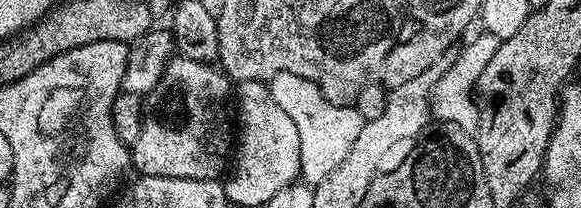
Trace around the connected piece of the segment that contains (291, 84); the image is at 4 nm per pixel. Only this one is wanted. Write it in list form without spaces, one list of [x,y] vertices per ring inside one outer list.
[[[274,74],[270,87],[274,102],[278,102],[298,132],[300,176],[303,183],[309,186],[320,184],[338,167],[342,158],[350,154],[350,146],[354,146],[365,120],[360,117],[355,106],[330,103],[318,85],[298,74]]]

